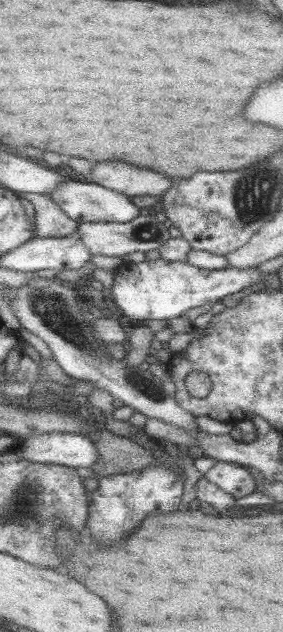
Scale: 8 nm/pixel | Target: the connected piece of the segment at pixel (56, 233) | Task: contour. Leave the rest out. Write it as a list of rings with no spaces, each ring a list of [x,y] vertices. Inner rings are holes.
[[[24,192],[19,194],[34,204],[34,223],[37,237],[65,238],[77,232],[80,222],[70,218],[67,212],[50,198],[48,194]]]

